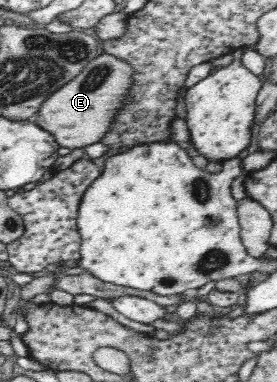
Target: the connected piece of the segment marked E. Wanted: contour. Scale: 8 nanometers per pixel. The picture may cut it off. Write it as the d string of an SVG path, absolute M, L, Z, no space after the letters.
M103 53L89 61L67 85L52 93L31 121L53 135L57 144L71 151L101 142L111 129L116 113L122 108L132 81L133 68L126 61Z

